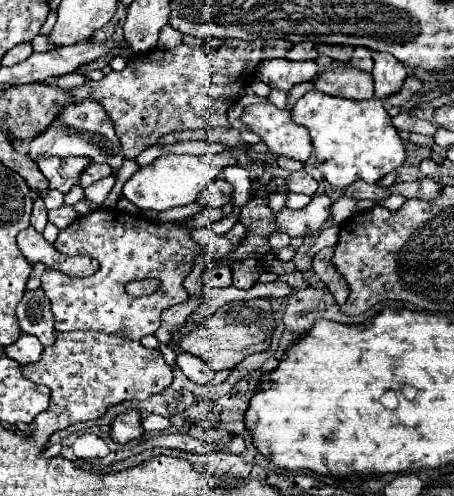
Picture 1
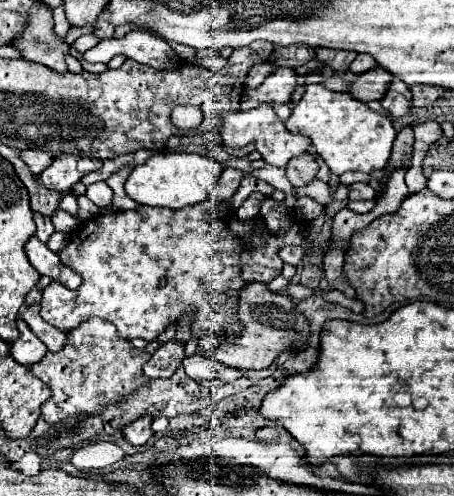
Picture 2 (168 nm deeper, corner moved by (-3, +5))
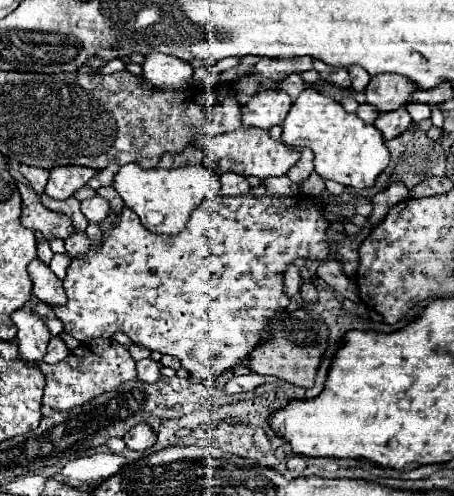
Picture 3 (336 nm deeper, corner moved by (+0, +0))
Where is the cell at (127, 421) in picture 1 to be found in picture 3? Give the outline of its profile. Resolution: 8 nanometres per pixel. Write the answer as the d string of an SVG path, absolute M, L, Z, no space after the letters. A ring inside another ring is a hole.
M138 424L130 432L126 432L124 442L126 442L126 446L130 450L144 452L144 450L148 450L156 442L156 434L152 432L152 428L148 424Z

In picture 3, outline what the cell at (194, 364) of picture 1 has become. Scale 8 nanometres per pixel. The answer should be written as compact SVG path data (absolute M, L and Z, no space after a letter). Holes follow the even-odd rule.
M244 374L244 376L234 376L226 382L224 386L224 392L226 394L238 394L238 392L248 392L248 390L254 390L256 386L264 384L266 378L264 376L258 376L258 374Z

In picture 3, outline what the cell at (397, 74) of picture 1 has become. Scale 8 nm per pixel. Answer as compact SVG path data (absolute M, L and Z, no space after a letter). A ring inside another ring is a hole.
M406 104L400 106L400 108L394 110L394 112L380 114L380 116L376 118L376 122L374 122L374 126L382 132L384 140L390 140L390 138L400 136L410 124L412 124L412 116L408 114Z

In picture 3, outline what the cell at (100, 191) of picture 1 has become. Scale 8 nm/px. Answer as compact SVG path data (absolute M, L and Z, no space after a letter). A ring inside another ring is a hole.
M98 194L82 202L82 212L88 218L88 222L102 222L108 216L108 210L110 210L108 200Z

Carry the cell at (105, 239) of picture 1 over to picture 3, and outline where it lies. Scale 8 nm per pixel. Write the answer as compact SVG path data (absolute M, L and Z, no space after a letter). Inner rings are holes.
M250 192L242 194L242 196L234 196L234 198L216 196L212 200L204 200L194 210L194 216L190 216L190 224L186 224L186 228L182 232L178 232L176 236L164 236L164 234L154 234L148 228L144 228L138 220L136 212L132 212L130 208L124 206L118 220L116 220L118 224L114 224L110 228L110 232L102 232L102 240L98 244L92 244L84 256L72 260L72 264L68 266L66 278L64 278L64 290L66 290L68 302L64 306L52 306L52 310L54 310L56 318L62 320L64 332L68 336L80 340L80 342L86 342L90 338L112 338L116 332L124 332L138 346L144 346L148 350L160 350L160 352L176 356L190 374L200 376L204 380L204 384L210 386L224 370L238 366L246 360L250 350L254 350L258 346L258 342L264 338L268 318L272 318L278 310L284 310L288 306L290 300L282 292L284 268L290 262L294 262L296 258L324 260L328 256L330 238L326 236L326 230L330 230L330 222L324 218L324 210L328 210L328 206L322 206L322 204L318 206L318 202L308 194L298 194L298 196L290 196L290 198L272 198L268 194L262 198L254 198L254 196L250 196Z

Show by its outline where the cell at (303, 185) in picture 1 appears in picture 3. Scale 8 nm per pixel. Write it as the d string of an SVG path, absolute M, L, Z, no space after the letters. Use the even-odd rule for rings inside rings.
M302 148L300 154L300 160L286 172L286 176L296 184L302 184L314 170L314 154L310 152L310 148Z

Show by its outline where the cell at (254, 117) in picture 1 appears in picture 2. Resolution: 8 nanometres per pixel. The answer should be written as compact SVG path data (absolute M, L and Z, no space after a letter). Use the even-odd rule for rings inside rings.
M259 105L257 109L251 111L237 111L237 113L229 113L221 117L221 123L217 127L219 135L221 135L221 143L227 149L241 149L245 145L253 145L257 153L261 153L261 159L269 165L275 167L285 167L289 163L291 157L297 157L301 153L305 153L311 145L311 141L303 135L293 135L285 129L285 125L279 121L279 117L275 115L271 105Z

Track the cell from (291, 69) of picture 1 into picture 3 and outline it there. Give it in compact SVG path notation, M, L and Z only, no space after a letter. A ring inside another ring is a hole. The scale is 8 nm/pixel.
M262 88L242 106L242 124L268 130L274 124L282 124L290 106L292 100L284 90Z

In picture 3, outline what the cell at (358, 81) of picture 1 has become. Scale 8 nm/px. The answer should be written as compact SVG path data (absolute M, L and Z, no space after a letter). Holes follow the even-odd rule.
M374 76L366 86L366 100L380 112L390 112L410 102L414 90L416 88L408 80L402 80L402 76Z

